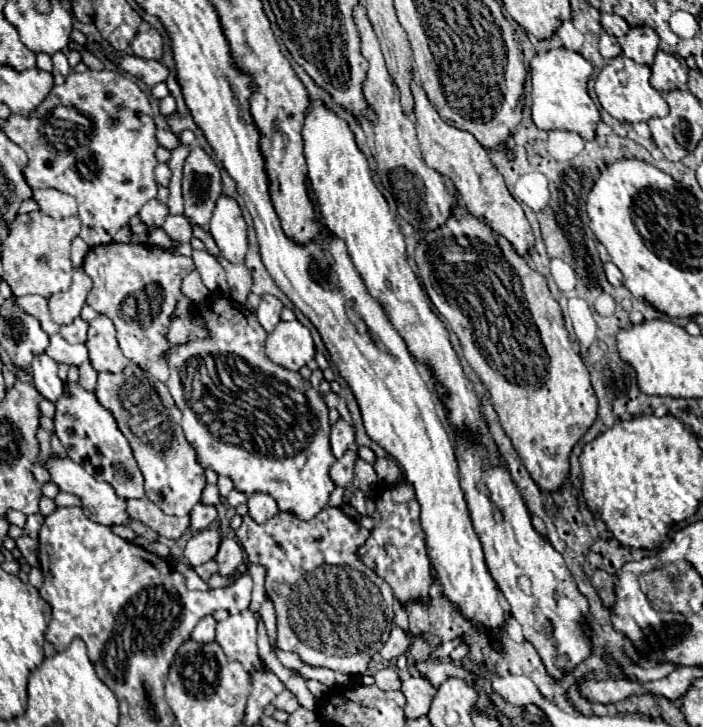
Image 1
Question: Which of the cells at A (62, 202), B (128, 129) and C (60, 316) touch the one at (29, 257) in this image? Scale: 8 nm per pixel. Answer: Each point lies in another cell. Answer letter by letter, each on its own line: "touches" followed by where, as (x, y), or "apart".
A: touches (56, 218)
B: touches (80, 224)
C: touches (64, 290)

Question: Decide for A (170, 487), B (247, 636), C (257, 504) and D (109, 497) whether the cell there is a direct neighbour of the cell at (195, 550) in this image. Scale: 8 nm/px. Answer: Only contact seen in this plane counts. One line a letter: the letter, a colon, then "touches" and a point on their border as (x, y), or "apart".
A: apart
B: apart
C: apart
D: apart

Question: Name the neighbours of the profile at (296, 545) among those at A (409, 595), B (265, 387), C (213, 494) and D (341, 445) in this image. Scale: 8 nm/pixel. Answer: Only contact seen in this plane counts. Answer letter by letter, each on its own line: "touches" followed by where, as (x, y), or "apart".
A: touches (373, 569)
B: touches (302, 518)
C: apart
D: apart

